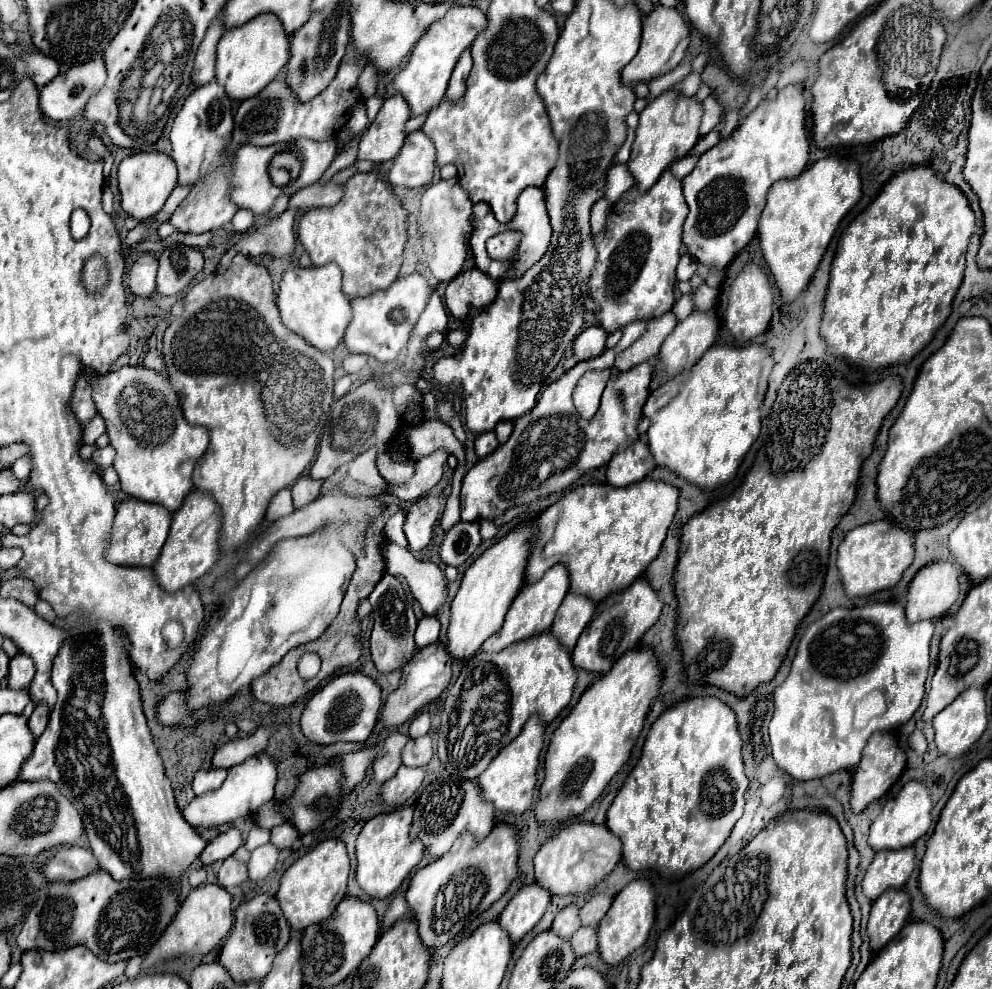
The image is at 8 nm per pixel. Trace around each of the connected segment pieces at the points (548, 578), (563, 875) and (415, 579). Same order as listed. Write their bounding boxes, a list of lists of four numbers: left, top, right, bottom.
[[482,564,570,652],[534,822,620,894],[382,542,446,616]]

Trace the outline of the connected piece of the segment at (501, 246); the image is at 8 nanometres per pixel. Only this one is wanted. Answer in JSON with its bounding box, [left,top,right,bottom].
[488,232,520,264]

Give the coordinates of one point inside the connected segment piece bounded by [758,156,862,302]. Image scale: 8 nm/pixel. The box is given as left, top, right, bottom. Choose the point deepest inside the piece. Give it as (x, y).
(801, 215)

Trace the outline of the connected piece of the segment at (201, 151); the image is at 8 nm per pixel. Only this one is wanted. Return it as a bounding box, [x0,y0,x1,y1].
[170,80,234,186]

